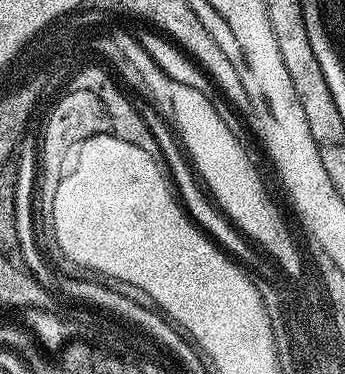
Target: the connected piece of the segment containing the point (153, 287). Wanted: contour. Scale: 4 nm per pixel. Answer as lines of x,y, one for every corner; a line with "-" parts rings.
101,135
90,137
79,144
78,151
75,153
74,162
76,165
69,167
58,184
58,190
54,197
54,242
57,244
78,264
90,268
94,272
102,272
103,277
122,278
123,281
131,282
140,289
145,289
147,293
154,298
157,309
173,325
183,329
186,326
188,316
267,316
267,308
258,294
256,284
251,275
235,259
229,258
197,225
191,216
182,207
161,161
144,150
132,146
129,142
113,135

